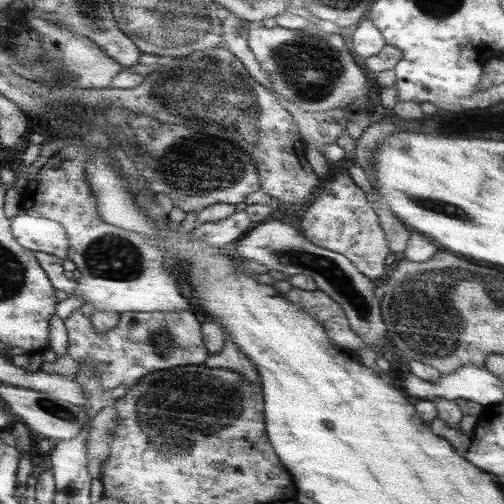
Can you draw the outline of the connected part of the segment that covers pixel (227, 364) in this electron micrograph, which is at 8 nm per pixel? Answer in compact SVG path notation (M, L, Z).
M225 337L223 349L218 354L209 355L202 364L210 368L223 368L237 372L249 383L257 383L259 380L258 370L252 361L228 337Z

